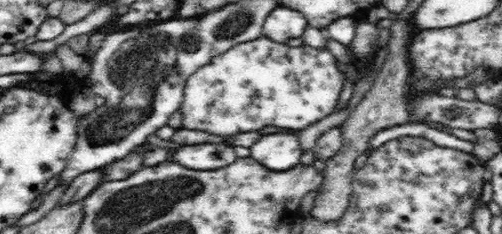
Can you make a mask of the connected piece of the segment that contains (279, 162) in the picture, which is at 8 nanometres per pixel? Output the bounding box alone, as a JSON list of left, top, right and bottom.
[250,132,302,172]

